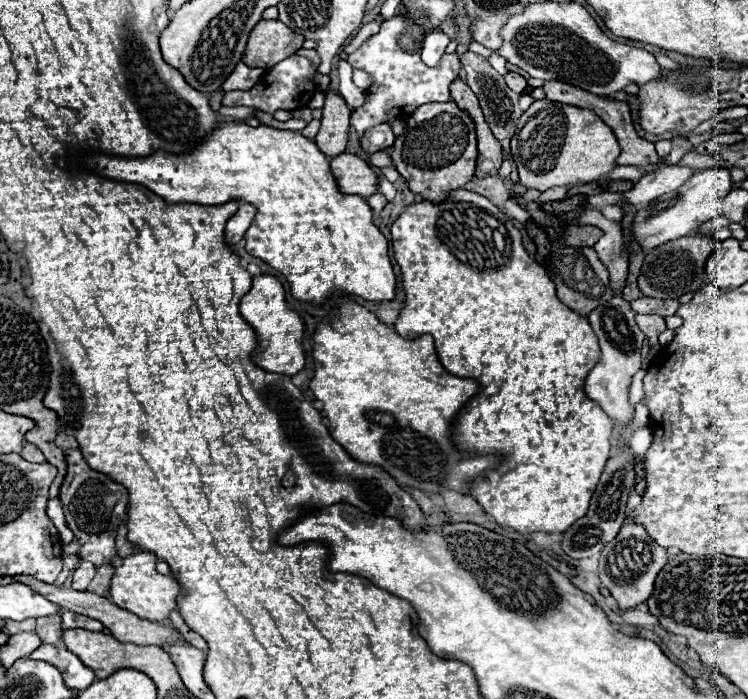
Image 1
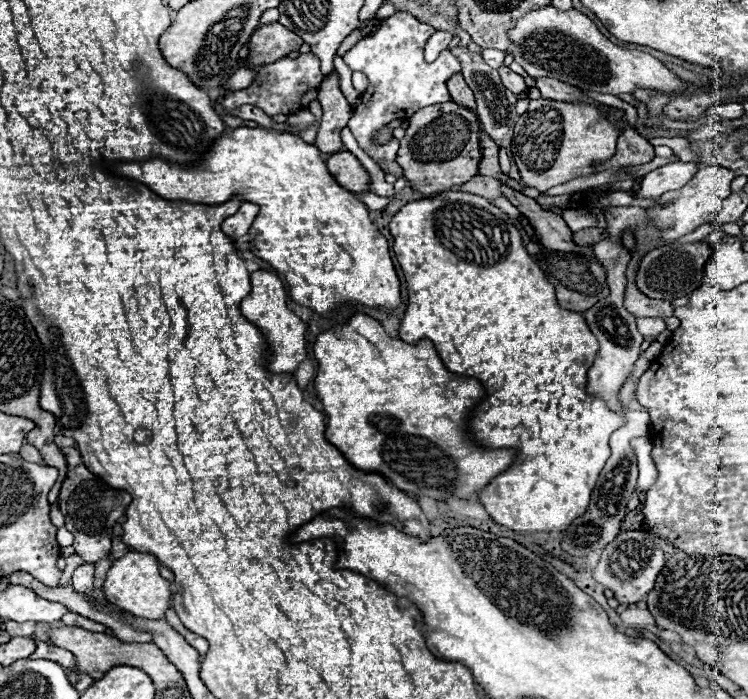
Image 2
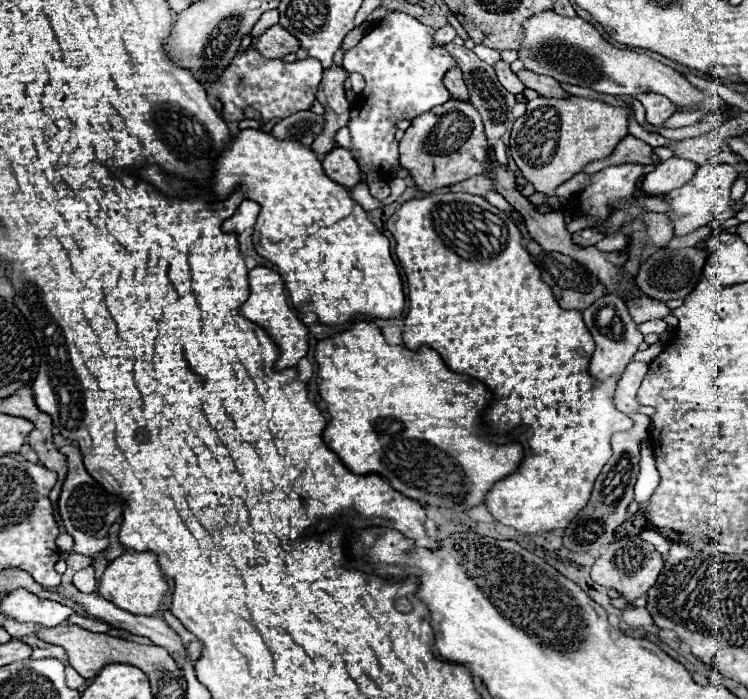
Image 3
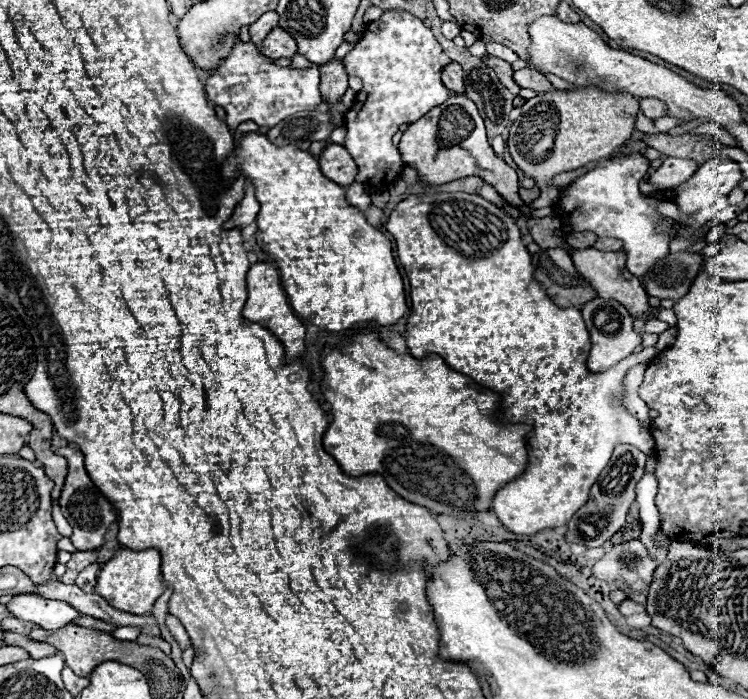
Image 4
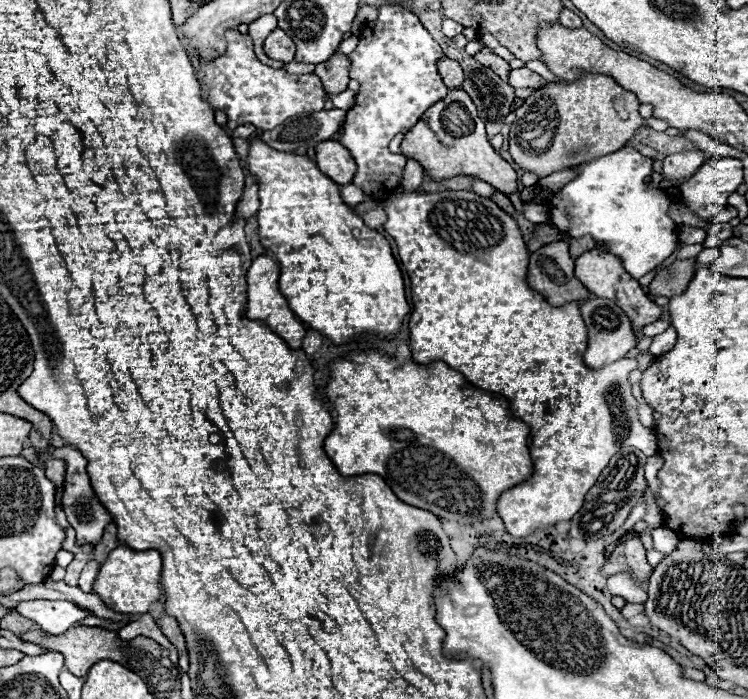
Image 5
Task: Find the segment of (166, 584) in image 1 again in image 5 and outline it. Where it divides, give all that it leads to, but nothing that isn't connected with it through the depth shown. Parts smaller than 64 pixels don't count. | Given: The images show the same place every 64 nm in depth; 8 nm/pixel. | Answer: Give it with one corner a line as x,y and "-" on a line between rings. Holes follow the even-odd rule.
118,546
100,566
100,572
94,582
94,592
104,600
104,604
122,614
146,614
150,606
162,596
160,584
162,558
156,550
136,552
128,546

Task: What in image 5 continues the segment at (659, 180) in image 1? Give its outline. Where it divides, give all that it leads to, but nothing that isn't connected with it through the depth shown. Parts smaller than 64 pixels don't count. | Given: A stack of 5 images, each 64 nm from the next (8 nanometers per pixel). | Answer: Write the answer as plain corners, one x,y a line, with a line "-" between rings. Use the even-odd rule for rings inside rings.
682,152
682,154
666,156
662,176
664,176
664,180
690,178
704,160
706,160
704,152

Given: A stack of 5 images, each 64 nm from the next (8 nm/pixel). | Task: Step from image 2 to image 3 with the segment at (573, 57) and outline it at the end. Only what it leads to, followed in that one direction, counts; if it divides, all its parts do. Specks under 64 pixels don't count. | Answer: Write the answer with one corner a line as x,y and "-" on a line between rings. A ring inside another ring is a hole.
544,10
528,18
524,24
524,34
520,38
520,50
518,60
524,62
526,70
532,70
536,74
552,76
560,82
568,82
582,88
592,88
600,94
612,94
612,96
636,96
642,92
654,92
664,94
672,100
672,104
678,110
706,110
706,112
722,112
724,106
720,96
704,94
698,88
694,88
682,74
672,70
670,66
638,52
620,50
614,48
608,40
602,38
602,34
580,16
564,18
556,14
554,10

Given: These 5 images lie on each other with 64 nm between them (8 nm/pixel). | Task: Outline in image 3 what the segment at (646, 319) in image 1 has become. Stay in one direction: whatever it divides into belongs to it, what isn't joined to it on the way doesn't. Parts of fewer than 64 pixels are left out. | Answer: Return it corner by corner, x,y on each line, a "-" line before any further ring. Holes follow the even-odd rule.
648,320
648,322
642,322
642,324
638,326
638,330
640,330
642,334
662,334
666,328
668,328
668,326
666,326
664,320

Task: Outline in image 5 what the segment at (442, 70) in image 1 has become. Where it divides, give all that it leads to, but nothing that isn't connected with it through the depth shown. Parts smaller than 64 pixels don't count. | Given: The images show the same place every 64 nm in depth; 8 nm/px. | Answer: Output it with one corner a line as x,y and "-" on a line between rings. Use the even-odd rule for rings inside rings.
382,6
378,10
378,18
364,24
356,50
348,54
350,78
360,82
360,90
356,94
356,104
348,110
340,130
340,144
350,150
358,164
352,184
366,192
366,200
354,208
358,214
378,206
384,196
376,194
392,192
400,184
400,178
376,178
402,176
404,172
406,158
388,150
390,140
404,128
410,130
428,106
448,94
436,66
436,62
444,58
444,52
438,42
432,40
416,14
402,6

